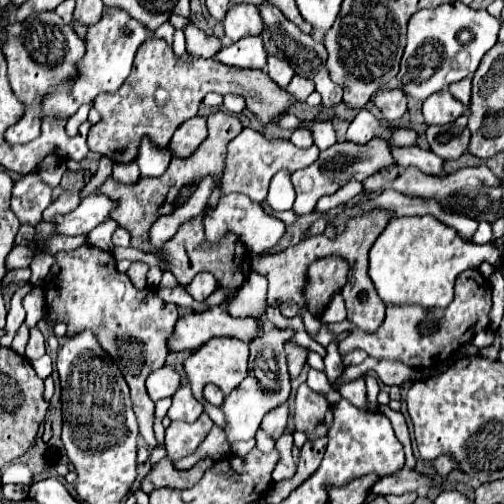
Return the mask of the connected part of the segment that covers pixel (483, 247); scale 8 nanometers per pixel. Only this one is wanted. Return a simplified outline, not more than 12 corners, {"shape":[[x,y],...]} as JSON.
{"shape":[[394,216],[370,248],[384,304],[448,306],[494,242],[432,216]]}

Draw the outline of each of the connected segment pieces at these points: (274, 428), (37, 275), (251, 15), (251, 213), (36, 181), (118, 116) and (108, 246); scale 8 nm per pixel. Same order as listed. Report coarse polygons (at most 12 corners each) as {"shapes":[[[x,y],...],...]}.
{"shapes":[[[288,402],[270,410],[262,428],[272,440],[282,436],[288,422]],[[35,255],[30,265],[30,282],[44,279],[54,256]],[[234,4],[224,18],[232,42],[260,36],[262,18],[254,4]],[[224,194],[204,218],[206,238],[232,232],[260,254],[284,234],[244,194]],[[38,172],[14,182],[12,210],[36,226],[52,202],[52,188]],[[138,48],[98,94],[88,148],[134,162],[166,148],[208,92],[242,96],[262,126],[296,104],[264,70]],[[112,219],[86,234],[87,244],[113,250],[111,236],[118,224]]]}

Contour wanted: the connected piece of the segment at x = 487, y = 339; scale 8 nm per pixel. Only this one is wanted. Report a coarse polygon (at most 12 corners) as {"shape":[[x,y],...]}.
{"shape":[[489,329],[477,332],[472,343],[478,348],[486,348],[494,342]]}

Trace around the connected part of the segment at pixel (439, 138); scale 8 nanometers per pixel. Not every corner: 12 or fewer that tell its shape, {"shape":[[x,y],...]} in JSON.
{"shape":[[468,116],[428,126],[430,150],[444,160],[460,158],[470,142]]}

